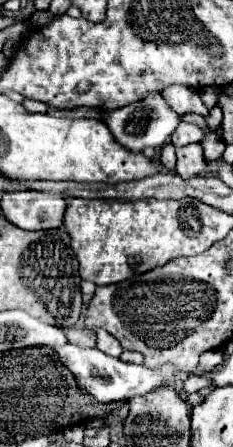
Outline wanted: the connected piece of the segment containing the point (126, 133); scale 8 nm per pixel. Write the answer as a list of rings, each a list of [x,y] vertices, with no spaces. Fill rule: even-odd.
[[[149,92],[145,98],[127,104],[123,108],[105,112],[103,122],[109,126],[109,118],[111,118],[111,134],[113,138],[127,150],[131,152],[143,152],[143,148],[147,146],[155,146],[161,148],[163,144],[169,142],[173,130],[177,128],[177,124],[181,122],[181,114],[177,114],[159,92]],[[111,114],[111,116],[109,116]]]

